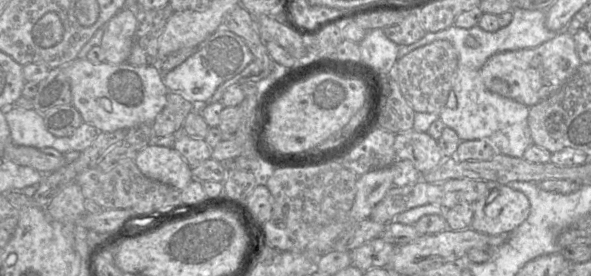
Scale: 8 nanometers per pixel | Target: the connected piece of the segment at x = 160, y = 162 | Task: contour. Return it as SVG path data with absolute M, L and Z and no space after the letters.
M148 145L134 159L150 179L183 190L193 179L192 168L173 147Z

